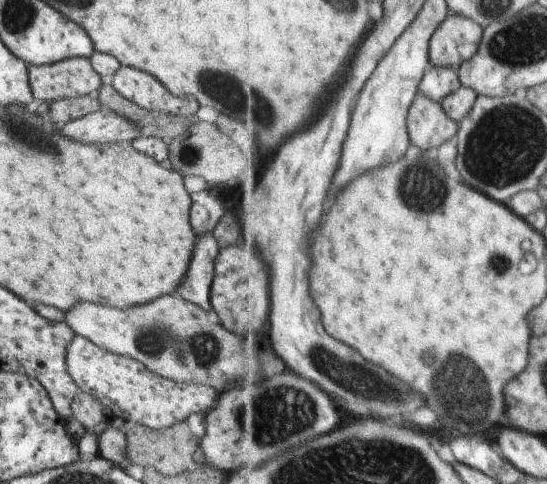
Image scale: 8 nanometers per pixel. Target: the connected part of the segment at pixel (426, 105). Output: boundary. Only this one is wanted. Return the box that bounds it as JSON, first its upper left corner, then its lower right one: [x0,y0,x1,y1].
[408,93,459,153]

